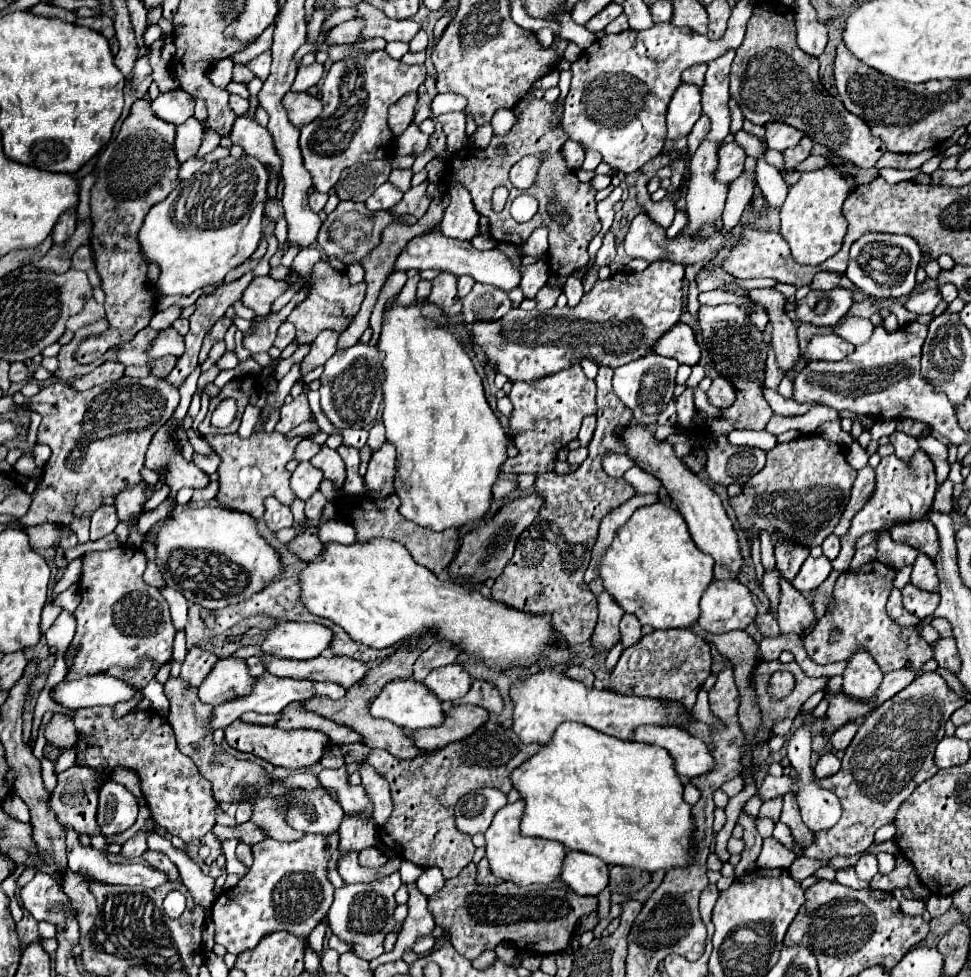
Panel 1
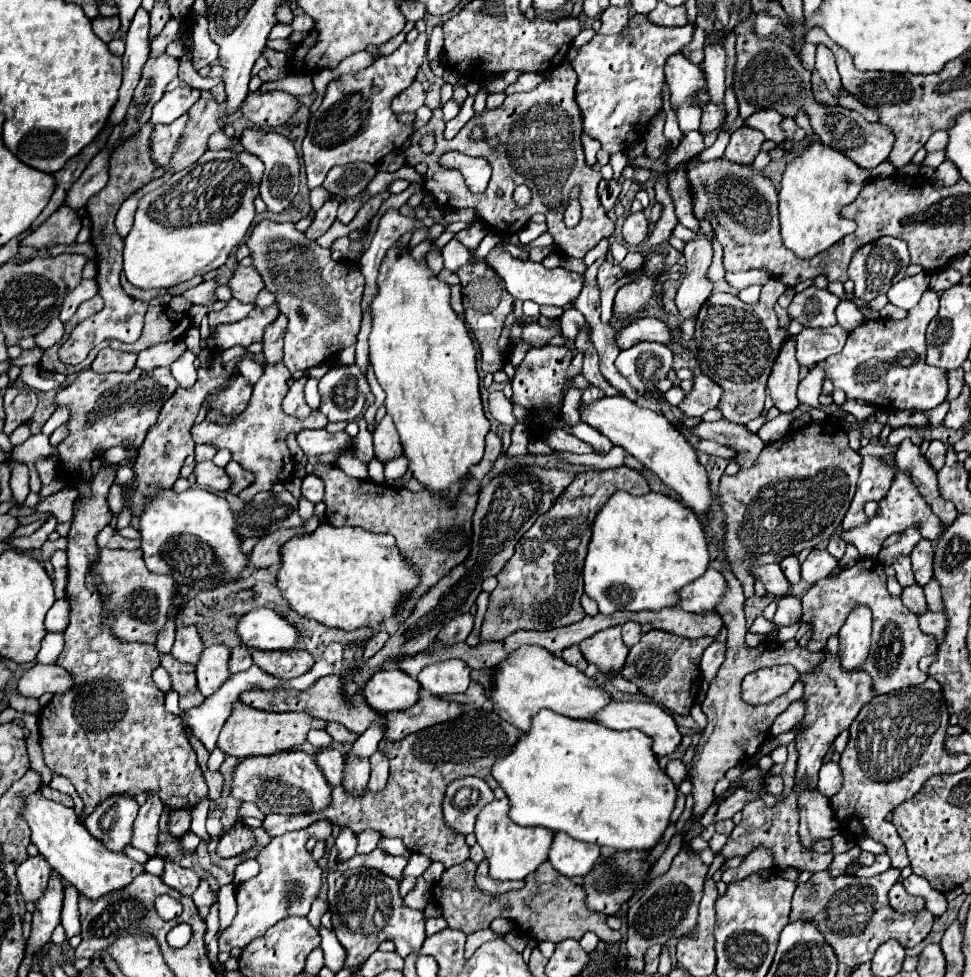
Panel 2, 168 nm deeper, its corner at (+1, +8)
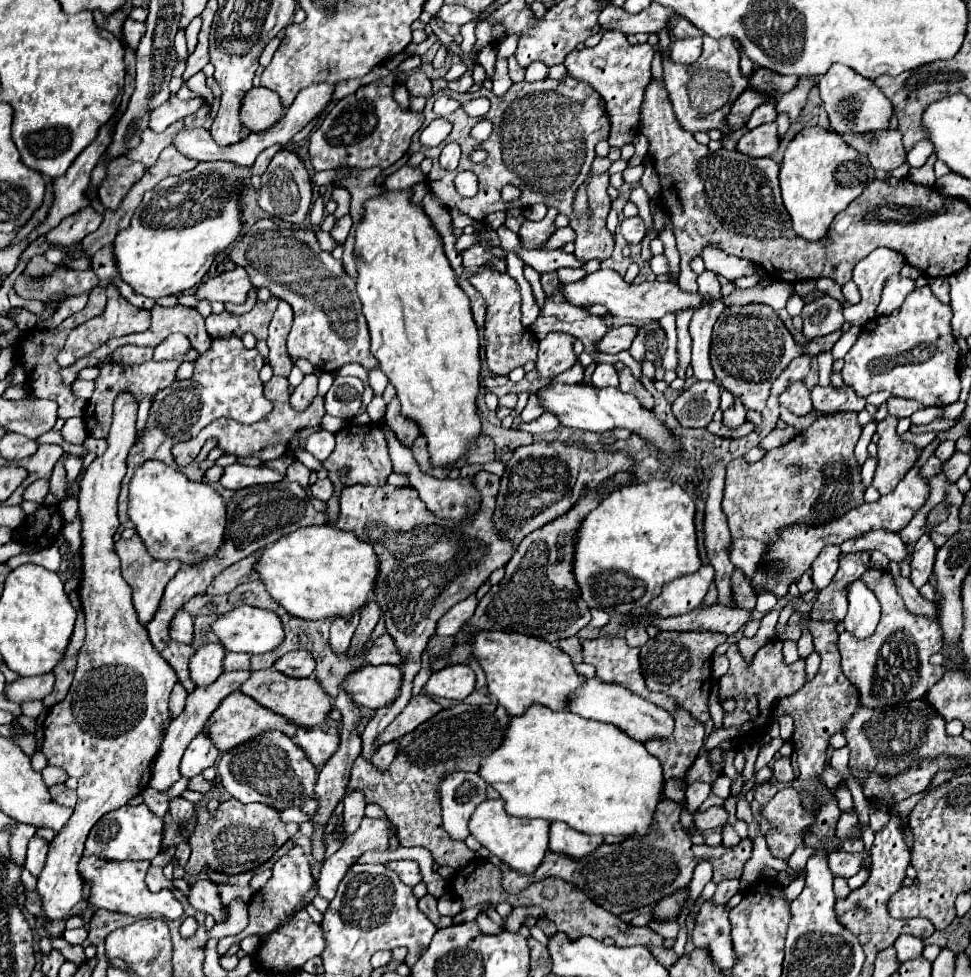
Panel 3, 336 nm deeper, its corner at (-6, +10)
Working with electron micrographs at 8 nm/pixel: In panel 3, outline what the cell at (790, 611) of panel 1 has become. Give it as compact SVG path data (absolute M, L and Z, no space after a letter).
M734 538L728 548L730 562L734 568L742 570L746 578L750 578L764 558L764 548L764 542L756 542L754 538Z

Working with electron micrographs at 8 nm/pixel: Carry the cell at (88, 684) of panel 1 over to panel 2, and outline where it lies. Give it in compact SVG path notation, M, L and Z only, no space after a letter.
M35 664L31 670L27 670L19 684L17 690L23 696L33 696L39 698L41 694L49 692L49 694L65 694L73 688L75 680L73 676L69 676L69 672L65 668L59 668L57 664Z

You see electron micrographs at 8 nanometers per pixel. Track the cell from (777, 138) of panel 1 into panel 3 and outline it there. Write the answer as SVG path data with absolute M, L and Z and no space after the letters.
M768 102L768 104L764 104L764 106L758 106L758 108L752 112L750 120L746 122L746 128L748 128L748 130L754 130L754 128L758 128L760 124L774 122L774 120L776 120L776 106L774 106L774 102Z

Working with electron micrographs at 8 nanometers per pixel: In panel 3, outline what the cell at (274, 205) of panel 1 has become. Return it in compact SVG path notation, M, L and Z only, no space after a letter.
M282 150L280 154L276 154L270 162L270 166L266 168L266 172L262 174L262 188L258 192L258 206L284 220L284 222L292 222L292 224L302 224L306 220L306 216L312 210L312 184L310 184L310 174L304 168L304 164L300 162L300 158L288 150Z

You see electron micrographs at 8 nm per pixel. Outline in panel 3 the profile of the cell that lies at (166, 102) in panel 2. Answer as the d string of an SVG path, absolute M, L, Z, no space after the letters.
M170 96L170 100L166 100L164 104L160 104L158 108L150 110L148 116L150 116L150 122L148 122L148 128L154 130L154 132L162 132L166 130L170 124L194 114L200 106L204 106L206 102L196 98L196 100L178 100L176 96Z

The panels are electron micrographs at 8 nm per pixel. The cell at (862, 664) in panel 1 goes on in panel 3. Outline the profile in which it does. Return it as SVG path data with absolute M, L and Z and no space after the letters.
M854 580L848 588L848 616L842 622L844 628L856 638L868 638L880 620L880 604L872 590L862 582Z

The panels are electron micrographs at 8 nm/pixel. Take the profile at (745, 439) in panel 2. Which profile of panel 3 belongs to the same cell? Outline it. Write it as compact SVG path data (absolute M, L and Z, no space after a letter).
M734 400L734 404L730 408L724 410L724 420L722 420L728 428L736 428L740 424L746 422L746 408L740 400Z

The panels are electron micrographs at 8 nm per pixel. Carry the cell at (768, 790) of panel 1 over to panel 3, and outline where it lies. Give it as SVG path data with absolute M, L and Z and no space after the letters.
M712 806L704 812L696 812L692 816L692 822L694 822L694 828L696 830L716 830L716 828L722 828L728 820L728 814L722 806Z

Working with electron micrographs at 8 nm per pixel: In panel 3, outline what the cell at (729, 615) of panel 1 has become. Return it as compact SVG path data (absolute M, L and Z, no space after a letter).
M704 564L694 574L686 574L682 578L664 584L660 596L652 598L652 602L648 602L646 608L650 614L660 618L686 614L688 610L694 610L696 606L702 604L702 598L706 596L712 580L714 570L710 564Z

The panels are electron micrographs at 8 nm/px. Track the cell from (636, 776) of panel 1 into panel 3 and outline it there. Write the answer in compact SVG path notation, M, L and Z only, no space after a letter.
M532 704L522 716L514 716L508 722L502 744L486 758L480 760L478 774L504 798L504 808L510 816L514 814L536 814L520 818L544 818L562 820L570 828L584 834L646 834L652 824L664 778L660 762L644 750L642 742L620 734L612 724L600 724L596 720L580 718L568 710L550 710L542 704Z

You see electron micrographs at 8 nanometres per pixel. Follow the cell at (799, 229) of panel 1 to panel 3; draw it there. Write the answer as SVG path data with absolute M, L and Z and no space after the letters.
M810 126L802 128L788 144L780 162L778 178L782 200L796 234L812 242L822 240L832 218L858 198L864 186L874 180L874 168L870 166L866 154L856 152L838 134L820 126Z

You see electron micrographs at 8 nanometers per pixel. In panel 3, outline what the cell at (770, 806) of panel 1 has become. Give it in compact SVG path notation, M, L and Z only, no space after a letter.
M780 756L780 758L776 758L774 764L772 764L772 772L774 772L774 776L776 776L778 782L790 784L790 782L794 780L794 770L792 770L792 766L790 766L790 756Z

